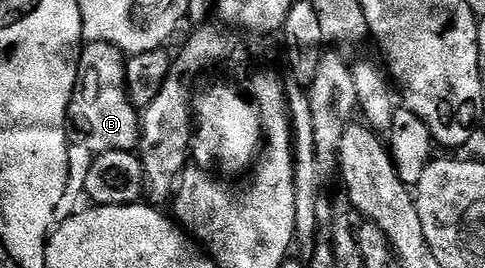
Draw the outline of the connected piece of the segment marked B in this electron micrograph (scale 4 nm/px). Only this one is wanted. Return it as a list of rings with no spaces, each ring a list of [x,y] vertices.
[[[86,43],[78,58],[78,80],[74,86],[74,97],[70,100],[69,126],[77,138],[88,149],[96,153],[103,151],[134,151],[140,134],[140,111],[132,105],[126,92],[126,59],[120,49],[110,43]]]

